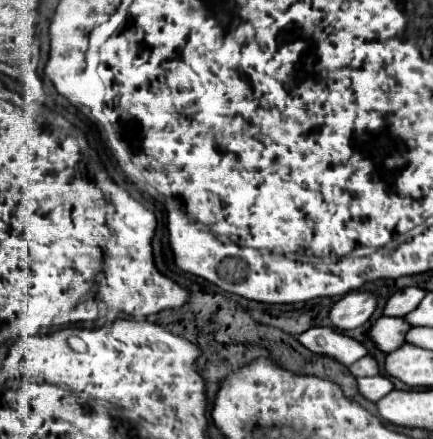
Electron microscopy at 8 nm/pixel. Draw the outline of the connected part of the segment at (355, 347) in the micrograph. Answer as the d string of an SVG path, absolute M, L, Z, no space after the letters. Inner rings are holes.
M322 326L310 328L308 332L298 336L298 342L304 348L308 348L310 352L334 358L336 362L340 362L344 366L350 366L352 362L366 356L366 348L360 342L352 340L350 336L346 336L334 328L322 328ZM318 340L322 340L322 344L318 344Z

